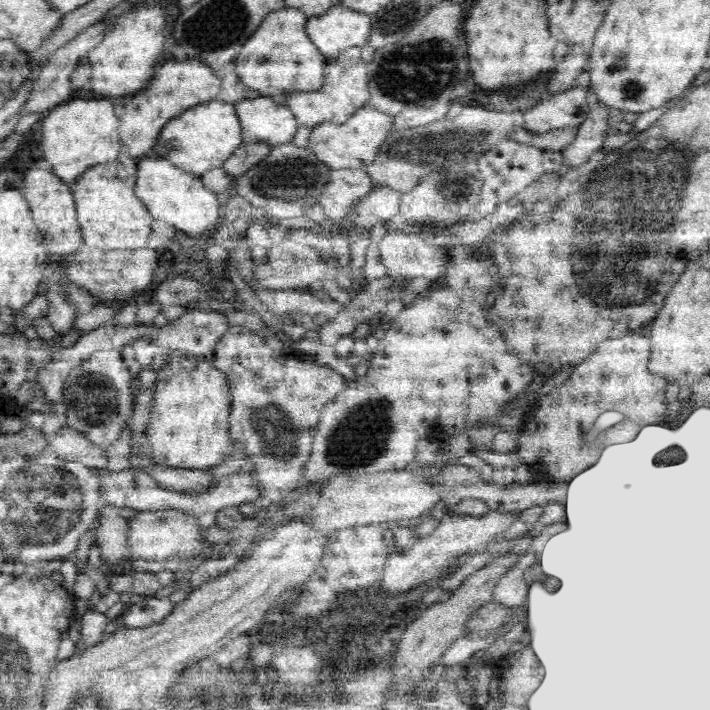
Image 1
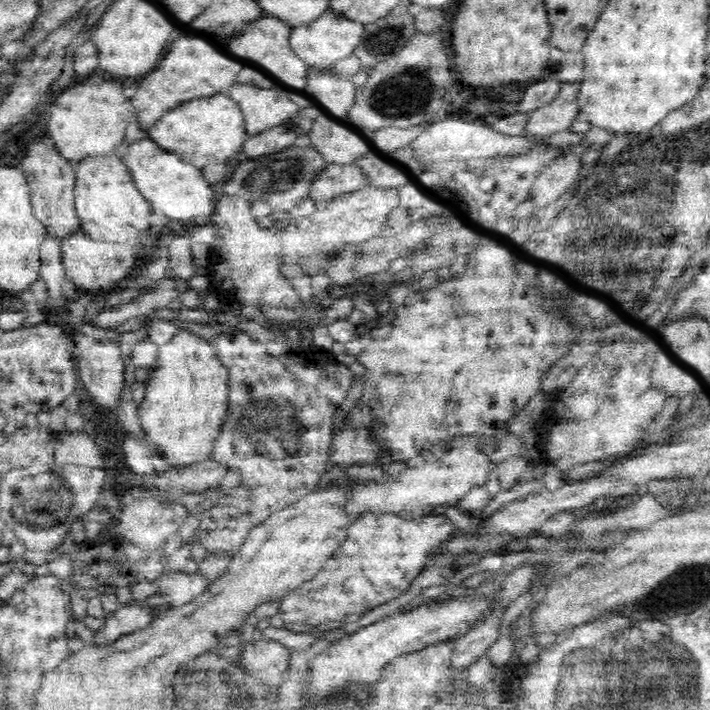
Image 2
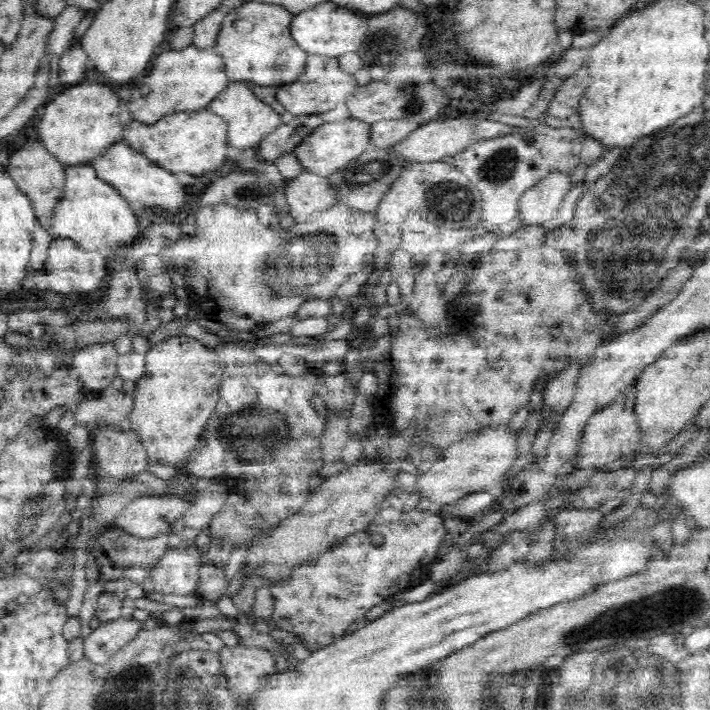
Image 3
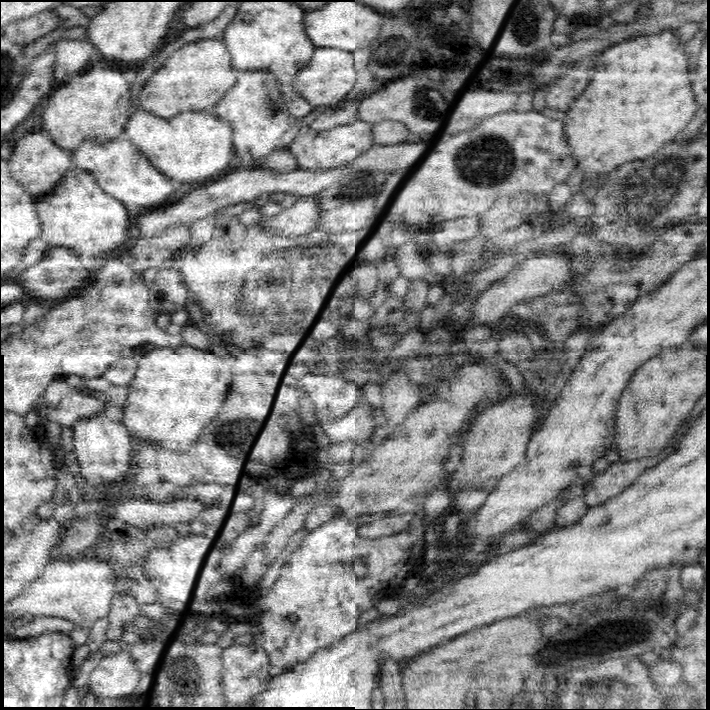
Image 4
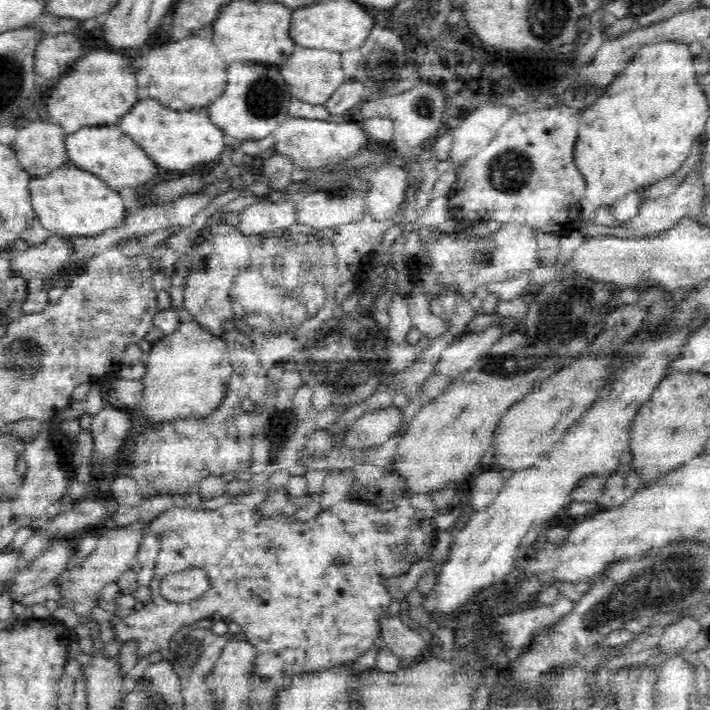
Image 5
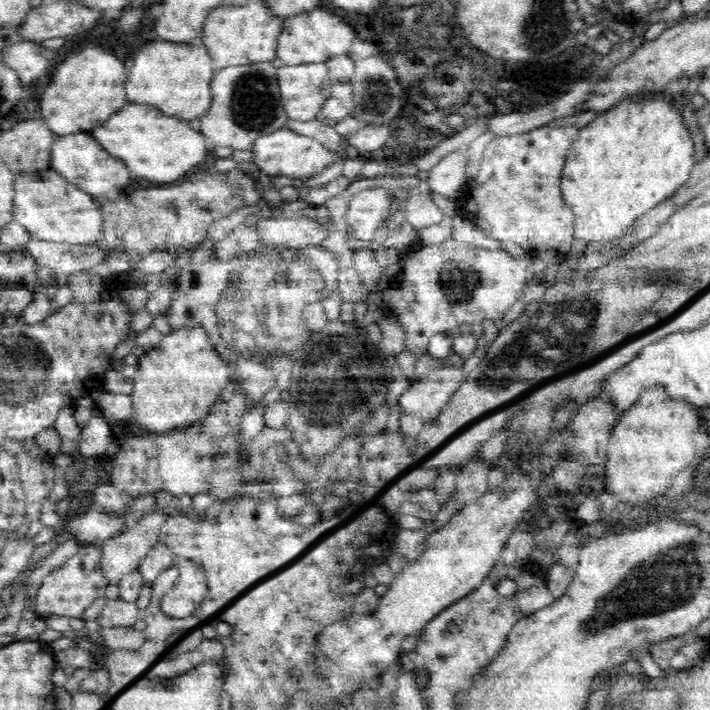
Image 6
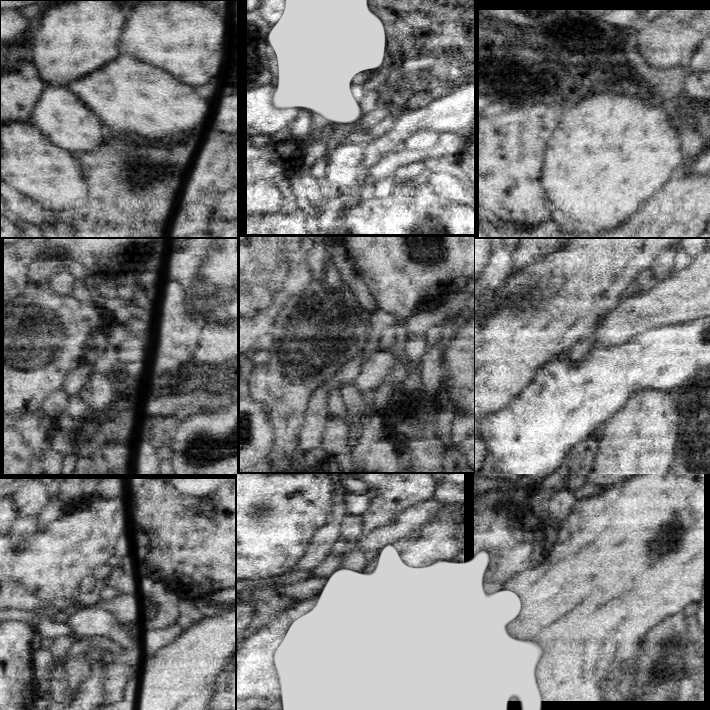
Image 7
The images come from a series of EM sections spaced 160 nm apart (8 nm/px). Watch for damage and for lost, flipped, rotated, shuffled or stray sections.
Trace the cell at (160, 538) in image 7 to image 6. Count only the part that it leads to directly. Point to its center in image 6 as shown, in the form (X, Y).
(277, 586)

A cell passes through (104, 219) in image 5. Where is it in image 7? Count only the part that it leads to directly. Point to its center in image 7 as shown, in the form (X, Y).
(32, 163)

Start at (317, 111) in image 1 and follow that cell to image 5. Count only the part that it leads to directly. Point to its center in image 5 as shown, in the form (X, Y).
(314, 75)

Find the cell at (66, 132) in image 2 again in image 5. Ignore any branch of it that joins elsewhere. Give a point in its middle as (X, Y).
(87, 97)

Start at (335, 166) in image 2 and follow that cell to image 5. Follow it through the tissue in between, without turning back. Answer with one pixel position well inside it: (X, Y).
(264, 216)

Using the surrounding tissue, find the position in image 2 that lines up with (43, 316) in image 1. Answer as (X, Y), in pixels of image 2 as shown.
(48, 310)

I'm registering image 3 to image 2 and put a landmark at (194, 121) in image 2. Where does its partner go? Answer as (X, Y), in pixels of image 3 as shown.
(186, 131)

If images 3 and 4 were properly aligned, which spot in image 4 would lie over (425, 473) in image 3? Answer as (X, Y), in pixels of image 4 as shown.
(425, 471)

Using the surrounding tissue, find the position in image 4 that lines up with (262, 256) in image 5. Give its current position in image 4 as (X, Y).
(259, 275)

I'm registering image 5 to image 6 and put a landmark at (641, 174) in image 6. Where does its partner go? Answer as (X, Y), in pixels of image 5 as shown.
(647, 159)

